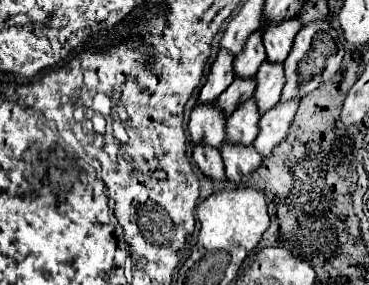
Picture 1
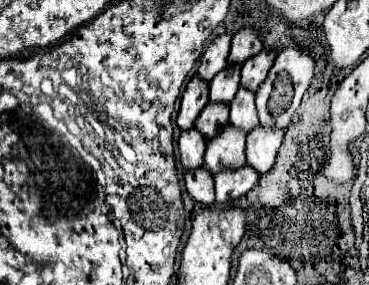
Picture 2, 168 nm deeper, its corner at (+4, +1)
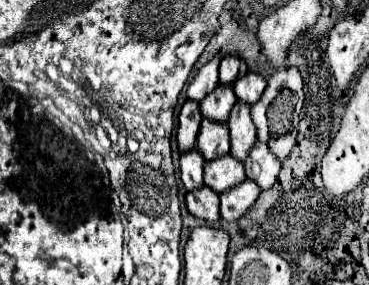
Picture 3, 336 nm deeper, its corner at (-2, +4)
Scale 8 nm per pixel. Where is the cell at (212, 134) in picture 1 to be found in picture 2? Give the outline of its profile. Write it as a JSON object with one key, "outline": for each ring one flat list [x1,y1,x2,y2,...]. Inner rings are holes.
{"outline":[[196,128,184,130,178,140,178,148,180,148,180,160,184,170,202,166,202,158,206,150,206,138,202,136,202,132,198,132]]}

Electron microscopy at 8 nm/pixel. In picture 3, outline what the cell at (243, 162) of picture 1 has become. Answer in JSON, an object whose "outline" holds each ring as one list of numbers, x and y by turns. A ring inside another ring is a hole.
{"outline":[[248,179,232,187,232,191,224,191,224,195,220,195,220,217,228,223,238,221,254,205,258,195,260,189,256,183,248,183]]}

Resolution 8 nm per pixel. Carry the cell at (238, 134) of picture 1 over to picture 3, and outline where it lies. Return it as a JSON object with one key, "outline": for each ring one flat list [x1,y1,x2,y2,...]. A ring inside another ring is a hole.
{"outline":[[224,155,224,159,214,159,212,163,206,163,204,167,204,183,218,195,236,187,244,181,244,165,236,159,230,159,230,155]]}

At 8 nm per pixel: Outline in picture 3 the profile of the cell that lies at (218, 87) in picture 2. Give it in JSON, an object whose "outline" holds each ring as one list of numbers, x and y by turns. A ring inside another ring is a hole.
{"outline":[[218,87,216,91,212,91,212,95,206,95,206,99,200,103,200,113,204,119,226,123,234,103,236,97,232,95,232,87]]}

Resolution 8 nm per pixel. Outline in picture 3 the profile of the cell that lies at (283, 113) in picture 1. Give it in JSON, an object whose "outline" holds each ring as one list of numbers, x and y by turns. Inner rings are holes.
{"outline":[[256,143,248,159,244,161,244,171,246,171,246,179,256,181,258,187,264,191,264,189,270,189,272,183,276,181,280,163,276,163,276,157,268,151,268,147,262,147,262,143]]}

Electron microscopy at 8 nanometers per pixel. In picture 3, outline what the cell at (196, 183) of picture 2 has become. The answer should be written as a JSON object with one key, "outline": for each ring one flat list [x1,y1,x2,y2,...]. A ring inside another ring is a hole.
{"outline":[[202,187,200,191,186,193,186,209,196,219,204,219,208,223,218,223,218,195,214,191,208,191,208,187]]}

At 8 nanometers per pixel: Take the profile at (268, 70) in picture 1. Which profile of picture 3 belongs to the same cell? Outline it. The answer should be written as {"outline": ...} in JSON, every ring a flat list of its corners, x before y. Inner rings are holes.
{"outline":[[236,103,228,119,228,129,230,129,230,155,238,161,244,161,256,143,256,127,252,127,250,107,240,107]]}

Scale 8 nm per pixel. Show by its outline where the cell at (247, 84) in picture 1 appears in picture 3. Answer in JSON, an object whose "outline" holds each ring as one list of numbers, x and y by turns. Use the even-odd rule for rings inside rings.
{"outline":[[202,123,196,149,202,155,204,161,214,161,228,153,230,139,228,139,228,127,216,127,216,123]]}

